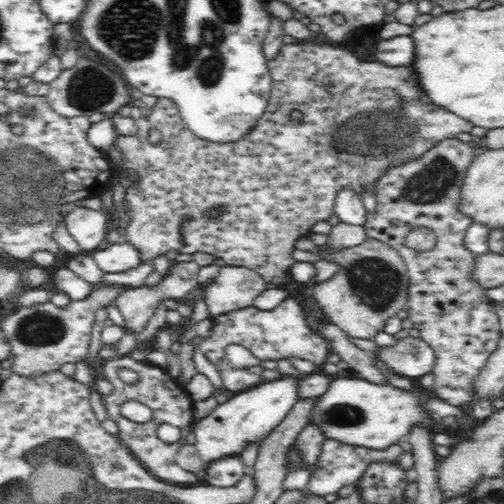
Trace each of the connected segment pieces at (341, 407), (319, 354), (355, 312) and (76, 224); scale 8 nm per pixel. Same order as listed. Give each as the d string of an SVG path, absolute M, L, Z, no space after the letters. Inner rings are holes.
M352 374L331 380L325 392L316 398L308 424L317 428L326 439L341 443L364 446L370 449L384 449L404 434L410 434L412 422L424 422L416 400L426 398L422 392L400 392L391 384L372 383Z
M292 297L284 299L272 310L260 310L253 304L234 312L220 313L211 319L213 323L210 335L204 337L200 350L206 358L216 366L223 382L224 391L241 392L252 389L261 381L261 371L252 367L232 369L226 358L226 348L237 344L248 349L248 352L258 360L290 360L302 358L311 360L319 367L329 355L329 342L322 334L312 333L304 321L304 313L300 304Z
M366 237L359 245L332 249L328 243L318 245L317 256L338 265L332 278L315 283L306 290L318 308L332 324L336 324L348 337L371 339L382 331L388 318L404 309L409 299L409 274L406 263L394 245Z
M76 204L72 210L67 212L65 217L65 228L82 251L93 251L102 244L102 240L105 240L106 223L110 217L104 209L95 210Z

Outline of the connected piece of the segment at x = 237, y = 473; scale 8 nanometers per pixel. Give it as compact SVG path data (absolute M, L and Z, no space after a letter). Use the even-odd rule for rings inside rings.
M228 456L216 460L208 464L205 471L207 472L206 484L222 488L235 486L245 474L249 473L240 456Z

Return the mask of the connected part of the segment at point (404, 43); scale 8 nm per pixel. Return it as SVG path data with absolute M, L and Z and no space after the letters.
M408 35L382 39L374 48L374 60L386 66L410 66L417 59L414 40Z

